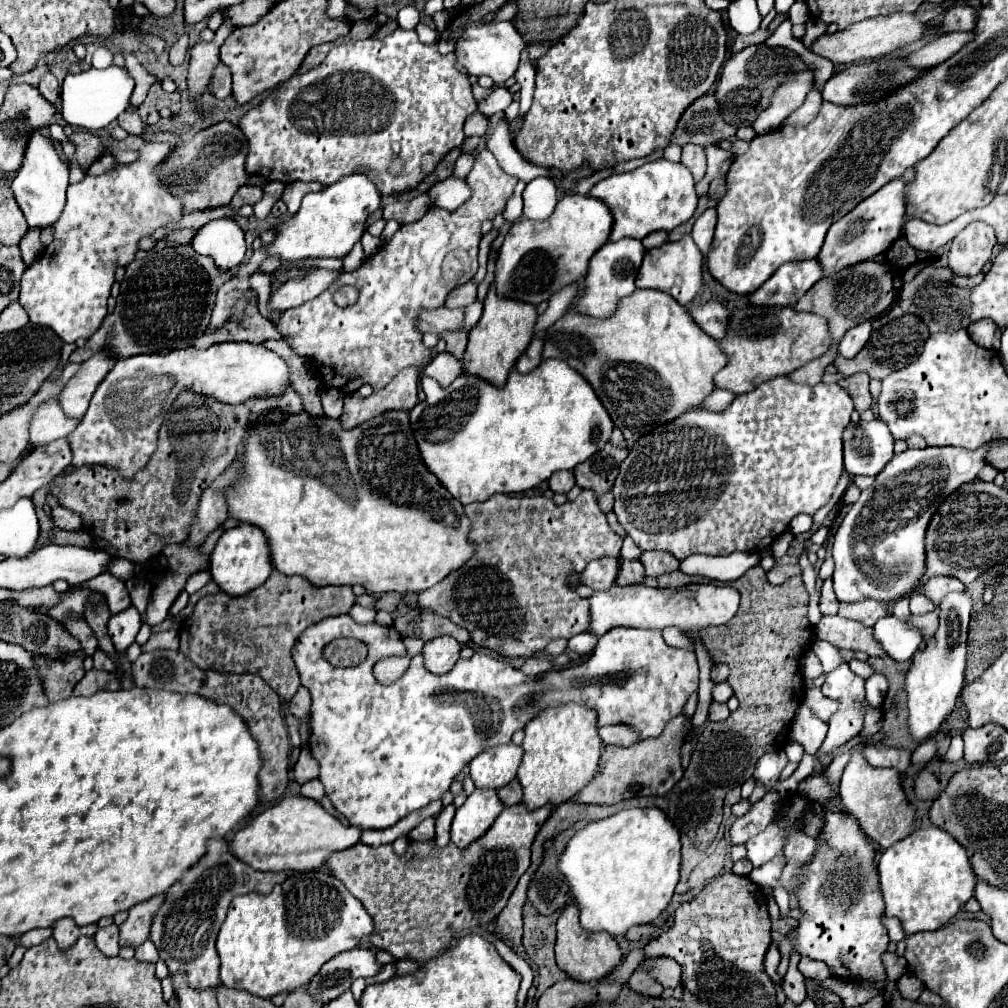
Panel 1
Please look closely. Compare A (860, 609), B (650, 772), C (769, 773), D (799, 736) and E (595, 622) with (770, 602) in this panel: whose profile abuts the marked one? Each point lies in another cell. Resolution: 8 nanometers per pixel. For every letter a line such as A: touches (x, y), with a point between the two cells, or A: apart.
A: apart
B: touches (652, 796)
C: touches (762, 755)
D: touches (793, 717)
E: touches (730, 618)

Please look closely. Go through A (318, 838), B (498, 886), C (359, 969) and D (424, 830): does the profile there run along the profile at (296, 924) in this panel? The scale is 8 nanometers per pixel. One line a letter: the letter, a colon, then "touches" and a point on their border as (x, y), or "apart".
A: touches (303, 870)
B: touches (359, 902)
C: touches (327, 961)
D: apart

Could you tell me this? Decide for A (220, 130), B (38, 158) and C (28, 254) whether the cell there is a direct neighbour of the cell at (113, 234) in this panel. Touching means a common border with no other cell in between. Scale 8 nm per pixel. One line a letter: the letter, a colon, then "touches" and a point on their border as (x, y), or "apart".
A: touches (163, 185)
B: touches (64, 206)
C: touches (37, 258)

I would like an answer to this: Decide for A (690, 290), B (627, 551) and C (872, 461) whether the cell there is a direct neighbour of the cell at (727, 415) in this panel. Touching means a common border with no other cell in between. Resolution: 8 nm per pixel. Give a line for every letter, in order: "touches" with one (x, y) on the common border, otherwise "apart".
A: apart
B: touches (634, 541)
C: touches (842, 445)

